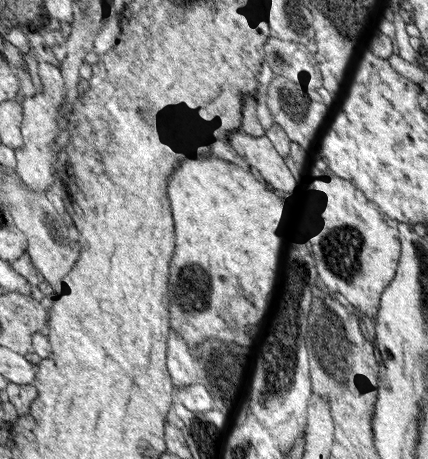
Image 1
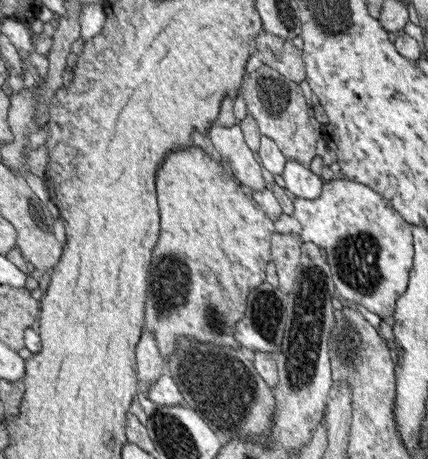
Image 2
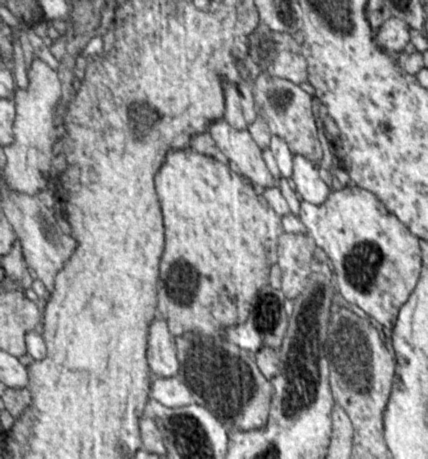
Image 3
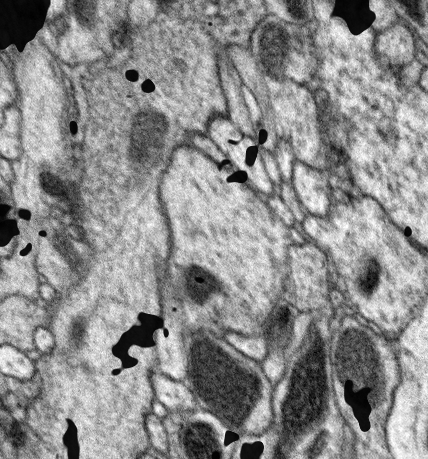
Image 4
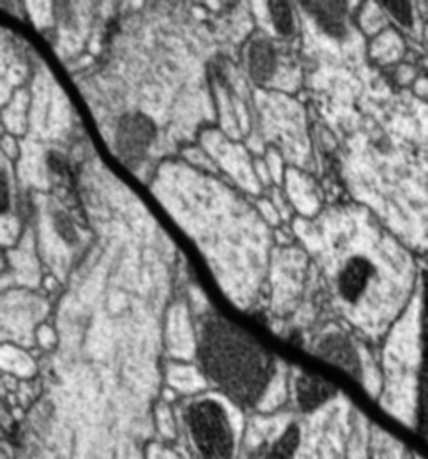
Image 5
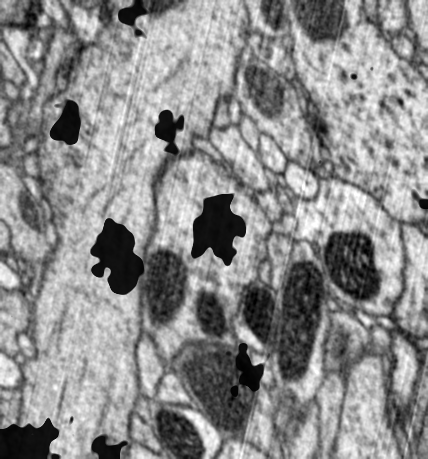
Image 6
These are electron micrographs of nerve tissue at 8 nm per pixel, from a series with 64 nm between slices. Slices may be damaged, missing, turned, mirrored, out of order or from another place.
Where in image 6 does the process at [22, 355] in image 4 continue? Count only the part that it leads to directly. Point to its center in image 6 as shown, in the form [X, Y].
[2, 370]

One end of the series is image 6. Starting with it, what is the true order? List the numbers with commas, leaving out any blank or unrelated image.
6, 2, 1, 3, 5, 4

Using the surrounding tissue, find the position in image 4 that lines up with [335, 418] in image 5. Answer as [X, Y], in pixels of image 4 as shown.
[320, 440]

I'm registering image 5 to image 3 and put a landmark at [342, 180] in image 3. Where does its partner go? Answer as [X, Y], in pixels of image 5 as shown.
[332, 191]

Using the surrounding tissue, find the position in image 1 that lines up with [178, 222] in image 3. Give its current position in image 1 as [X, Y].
[193, 228]

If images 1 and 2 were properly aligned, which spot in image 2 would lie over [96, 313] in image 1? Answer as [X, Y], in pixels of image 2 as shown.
[86, 305]

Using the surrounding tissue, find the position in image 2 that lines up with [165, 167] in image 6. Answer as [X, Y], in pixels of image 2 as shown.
[165, 163]

